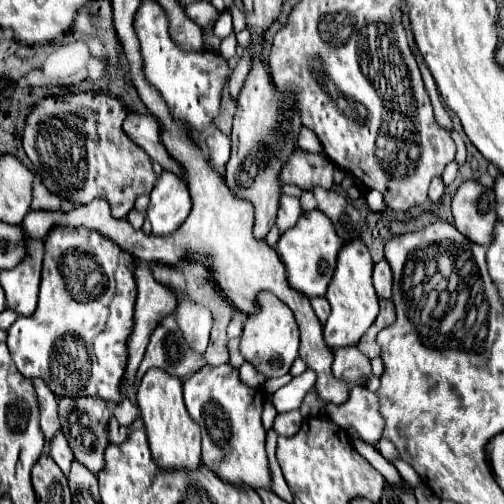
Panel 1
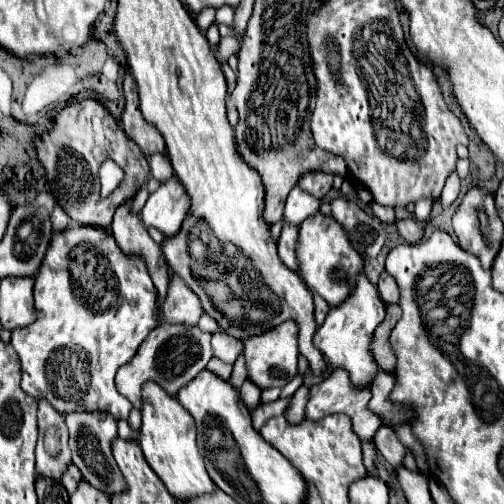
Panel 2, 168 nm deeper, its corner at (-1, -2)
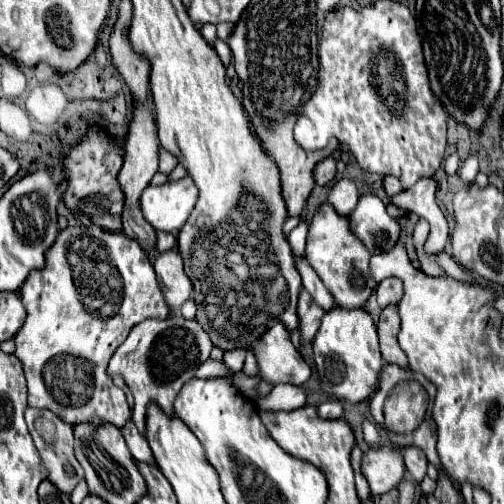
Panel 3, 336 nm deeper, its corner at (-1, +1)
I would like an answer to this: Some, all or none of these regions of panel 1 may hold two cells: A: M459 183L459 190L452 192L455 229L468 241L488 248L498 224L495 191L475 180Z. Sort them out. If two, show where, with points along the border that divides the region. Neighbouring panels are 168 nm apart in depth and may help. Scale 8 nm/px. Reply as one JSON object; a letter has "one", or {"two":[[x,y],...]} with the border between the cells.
{"A":"one"}

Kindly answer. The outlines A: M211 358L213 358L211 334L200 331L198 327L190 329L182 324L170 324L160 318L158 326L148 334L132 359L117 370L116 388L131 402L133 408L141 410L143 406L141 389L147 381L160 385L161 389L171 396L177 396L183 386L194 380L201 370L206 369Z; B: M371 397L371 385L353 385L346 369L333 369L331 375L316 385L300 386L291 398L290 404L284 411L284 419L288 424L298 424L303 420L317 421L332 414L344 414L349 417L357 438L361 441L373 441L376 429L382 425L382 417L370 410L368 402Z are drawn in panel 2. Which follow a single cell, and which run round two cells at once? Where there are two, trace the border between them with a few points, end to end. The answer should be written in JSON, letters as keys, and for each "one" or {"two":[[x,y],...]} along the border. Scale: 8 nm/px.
{"A":"one","B":{"two":[[309,387],[304,406],[305,418]]}}

